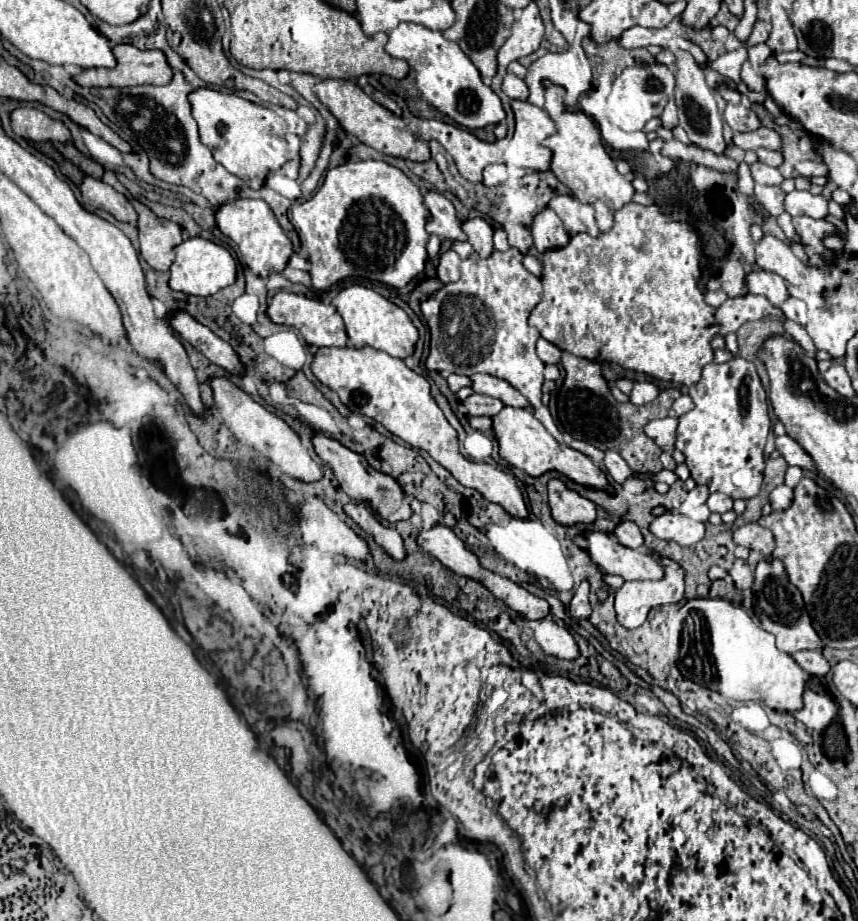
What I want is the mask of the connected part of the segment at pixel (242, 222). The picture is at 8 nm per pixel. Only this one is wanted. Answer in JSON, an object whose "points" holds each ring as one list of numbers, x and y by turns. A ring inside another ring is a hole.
{"points":[[236,198,232,202,222,204,216,210,216,224,224,236,234,240,240,248,244,264,250,268,252,274,266,278,272,272,282,272,292,250,290,238,280,228,274,212,264,200,250,200,250,198]]}

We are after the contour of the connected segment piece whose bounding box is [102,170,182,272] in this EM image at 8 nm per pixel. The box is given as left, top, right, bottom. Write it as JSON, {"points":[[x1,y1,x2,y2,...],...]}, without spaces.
{"points":[[106,170,102,180,113,186,116,191,126,196,138,212,138,240,140,256,154,268,166,272,174,260,174,246,182,242,182,228,166,218,158,218,150,208,135,199,119,182,116,174]]}

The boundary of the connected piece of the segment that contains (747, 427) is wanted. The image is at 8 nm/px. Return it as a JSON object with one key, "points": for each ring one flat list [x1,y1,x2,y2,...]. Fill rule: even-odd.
{"points":[[734,356,732,360,722,364,706,364,702,370,702,378,698,384,690,386,688,390,694,408,682,414,678,420,678,434,676,434,676,448,686,456,686,466,690,476,696,484,708,486,710,492,722,492,730,498,748,500,760,492,762,476,764,476,764,444,770,432,770,414,766,392,756,372,756,366,742,356]]}

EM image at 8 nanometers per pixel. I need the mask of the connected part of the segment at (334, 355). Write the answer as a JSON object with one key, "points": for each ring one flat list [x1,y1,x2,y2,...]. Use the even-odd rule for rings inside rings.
{"points":[[370,346,364,348,318,348,312,360,314,376,332,388,342,404,346,404,352,412,374,418,382,424,390,434,402,438,414,448,426,450,436,462,440,462,452,476,468,488,478,490,486,500,500,504,508,514,516,518,526,518,528,508,522,498,522,492,512,474,506,474,490,464,476,464,466,460,458,450,456,430,448,424,442,410,430,396,430,384,424,376,410,370,404,360,392,358,382,350,374,350]]}

